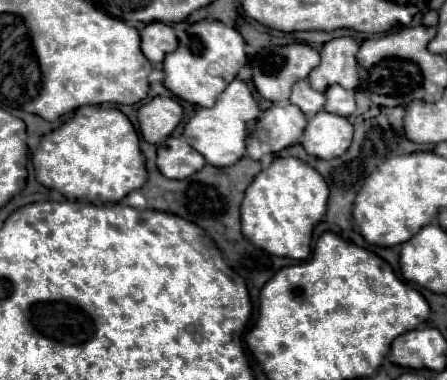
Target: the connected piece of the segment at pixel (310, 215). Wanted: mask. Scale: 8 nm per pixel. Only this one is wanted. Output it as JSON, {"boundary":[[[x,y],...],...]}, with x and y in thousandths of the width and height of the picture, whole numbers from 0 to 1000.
{"boundary":[[[617,413],[609,434],[582,450],[550,497],[537,545],[541,613],[577,655],[604,671],[680,687],[698,666],[698,608],[729,566],[734,508],[729,476],[702,439],[662,413]]]}

